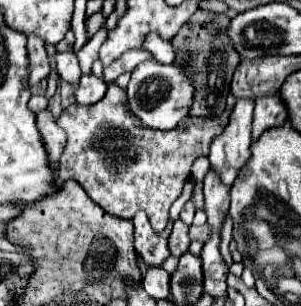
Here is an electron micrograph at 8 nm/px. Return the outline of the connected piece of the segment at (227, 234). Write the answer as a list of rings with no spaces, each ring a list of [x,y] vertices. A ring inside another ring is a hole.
[[[227,214],[225,222],[223,222],[223,228],[221,228],[221,254],[223,254],[223,260],[227,262],[227,265],[231,266],[233,264],[233,259],[231,251],[229,249],[230,242],[233,239],[233,222]]]

